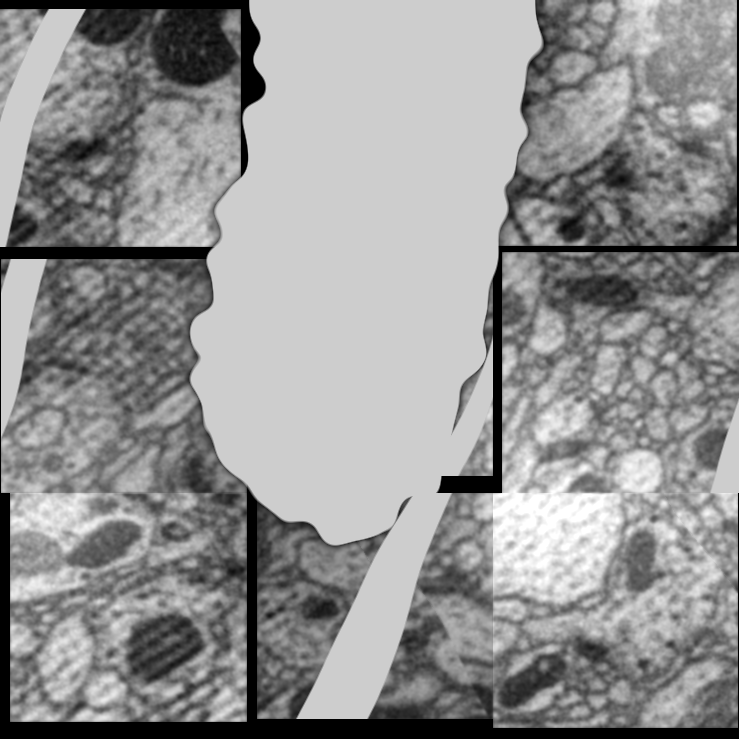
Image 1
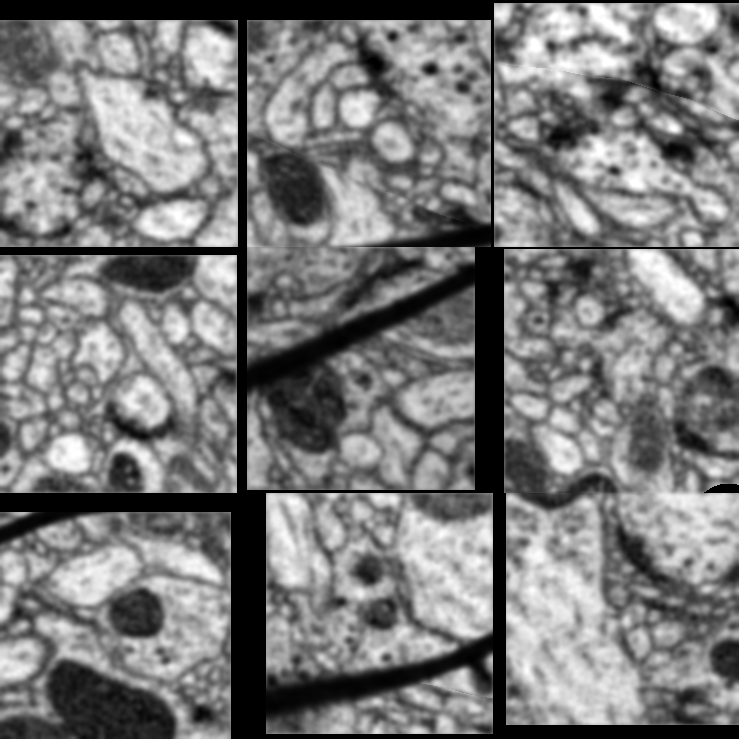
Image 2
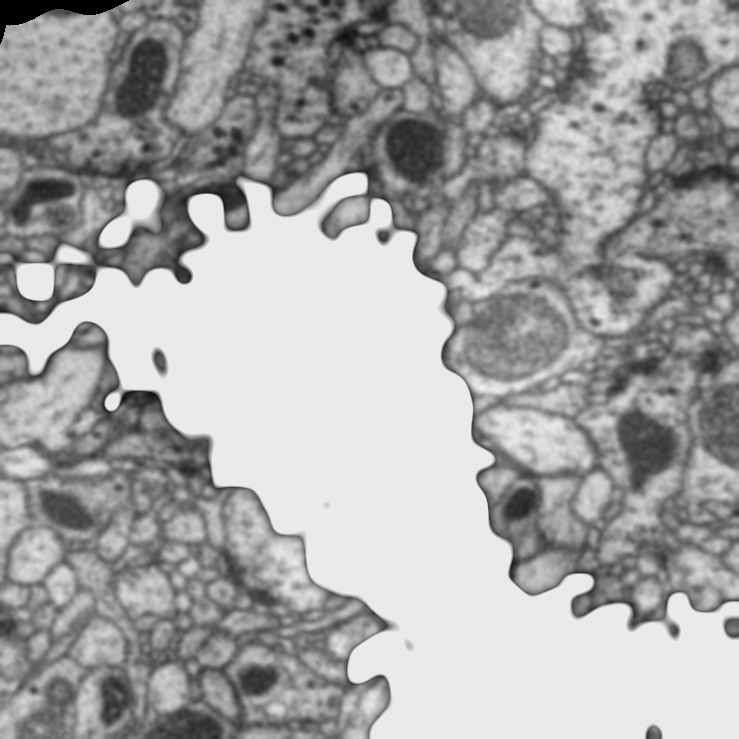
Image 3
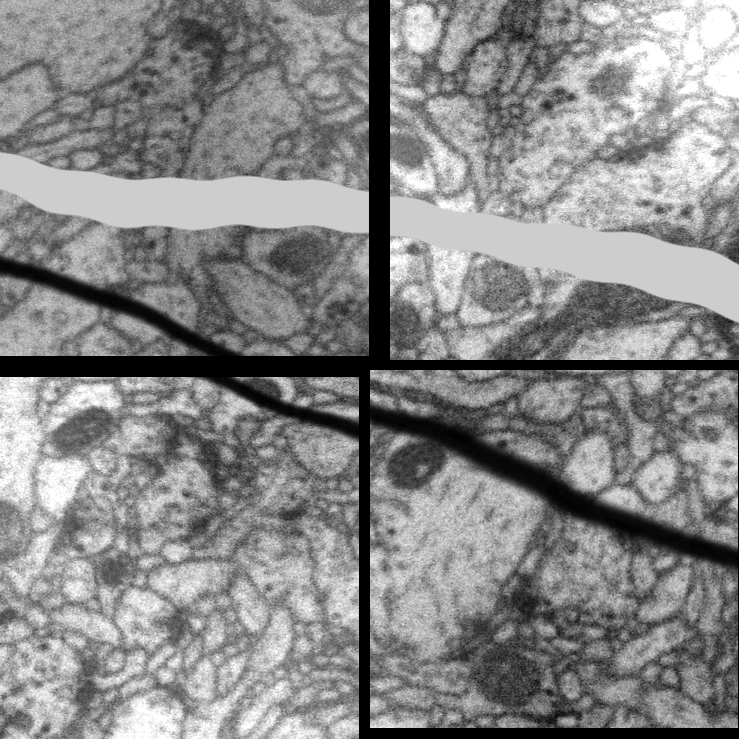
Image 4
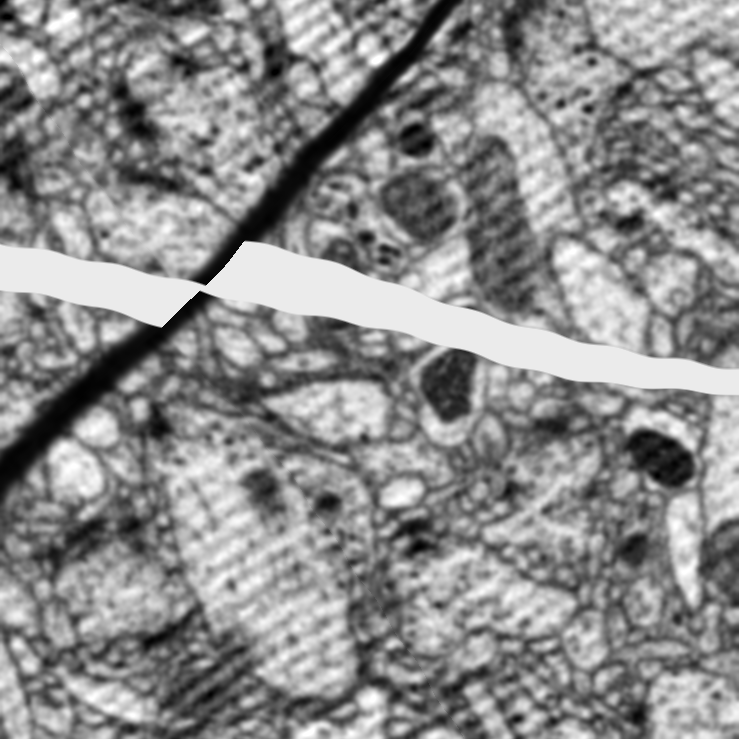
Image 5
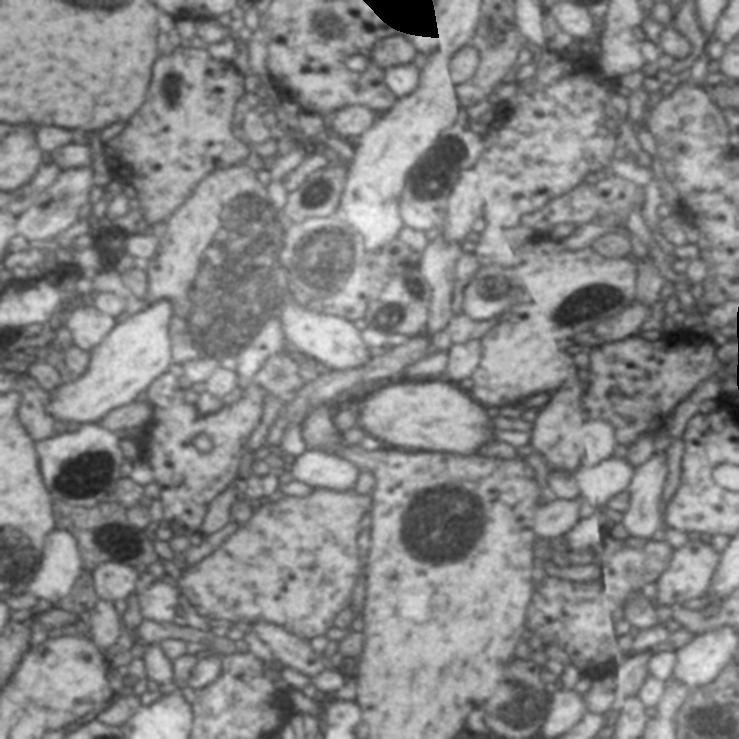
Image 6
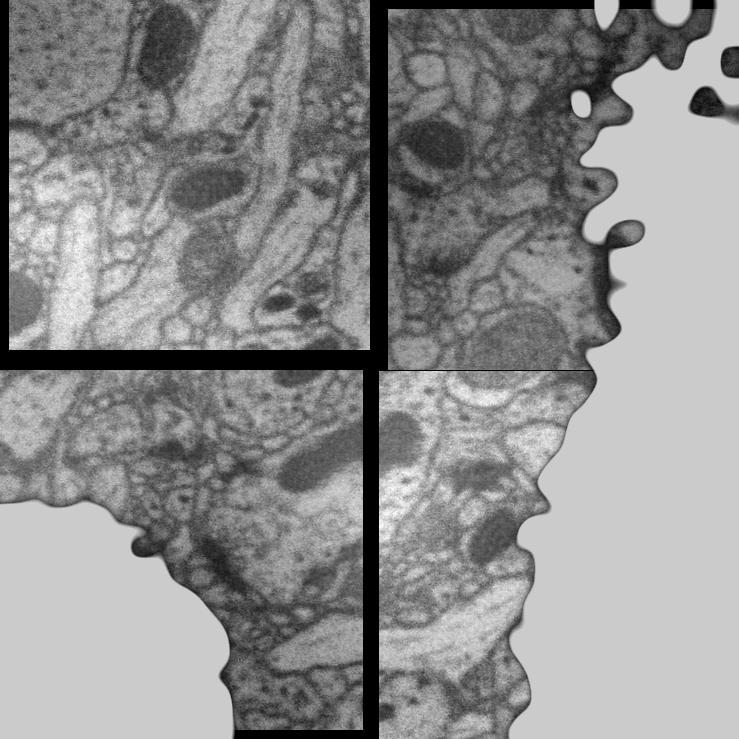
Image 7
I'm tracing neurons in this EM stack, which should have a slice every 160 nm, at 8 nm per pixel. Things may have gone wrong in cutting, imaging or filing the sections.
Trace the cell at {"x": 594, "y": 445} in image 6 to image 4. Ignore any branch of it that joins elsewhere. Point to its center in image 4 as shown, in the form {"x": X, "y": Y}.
{"x": 588, "y": 469}

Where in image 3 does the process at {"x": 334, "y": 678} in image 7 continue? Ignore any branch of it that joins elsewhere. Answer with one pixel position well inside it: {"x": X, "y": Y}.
{"x": 324, "y": 666}

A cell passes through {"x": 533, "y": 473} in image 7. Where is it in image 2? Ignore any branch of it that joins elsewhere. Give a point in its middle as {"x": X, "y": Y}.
{"x": 464, "y": 394}

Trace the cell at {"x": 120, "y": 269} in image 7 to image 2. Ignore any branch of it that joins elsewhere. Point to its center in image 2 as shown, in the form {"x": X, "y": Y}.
{"x": 119, "y": 53}

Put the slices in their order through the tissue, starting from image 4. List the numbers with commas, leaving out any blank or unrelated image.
4, 5, 6, 1, 2, 3, 7

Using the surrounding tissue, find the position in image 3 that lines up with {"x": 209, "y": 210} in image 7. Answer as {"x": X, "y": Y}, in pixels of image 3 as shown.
{"x": 185, "y": 234}

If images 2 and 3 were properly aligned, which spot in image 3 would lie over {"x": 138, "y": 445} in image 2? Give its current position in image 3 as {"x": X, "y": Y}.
{"x": 97, "y": 688}

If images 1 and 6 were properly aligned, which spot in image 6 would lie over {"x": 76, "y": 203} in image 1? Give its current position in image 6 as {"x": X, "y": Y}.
{"x": 309, "y": 684}

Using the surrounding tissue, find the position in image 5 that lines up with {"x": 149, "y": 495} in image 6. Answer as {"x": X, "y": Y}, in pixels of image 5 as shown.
{"x": 598, "y": 498}

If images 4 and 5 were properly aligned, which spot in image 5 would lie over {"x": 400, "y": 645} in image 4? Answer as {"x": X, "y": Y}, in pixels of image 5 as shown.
{"x": 319, "y": 653}

